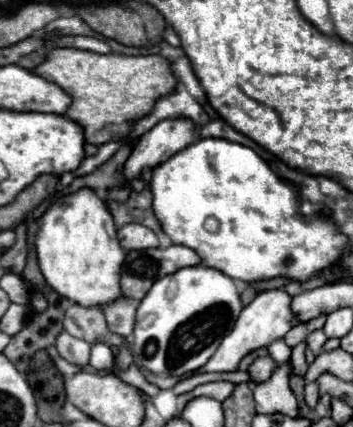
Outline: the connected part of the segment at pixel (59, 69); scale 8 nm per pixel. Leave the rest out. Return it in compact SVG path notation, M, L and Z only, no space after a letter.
M73 47L51 49L45 61L31 69L31 73L59 85L71 97L71 105L63 115L83 127L85 141L91 145L127 137L131 123L147 115L153 109L153 103L171 93L177 85L169 61L161 55L101 55Z

